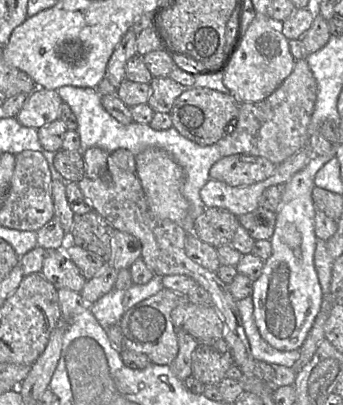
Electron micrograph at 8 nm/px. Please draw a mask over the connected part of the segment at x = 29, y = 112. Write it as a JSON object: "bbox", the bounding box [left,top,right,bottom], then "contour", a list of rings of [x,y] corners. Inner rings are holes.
{"bbox":[16,87,63,128],"contour":[[[37,87],[16,116],[25,127],[40,128],[60,118],[63,100],[56,90]]]}

